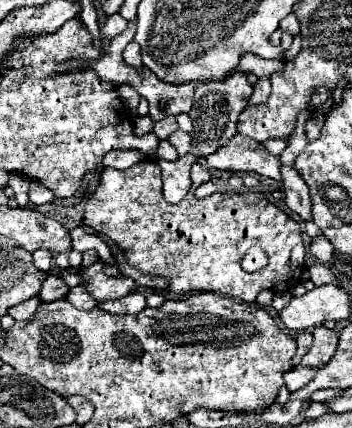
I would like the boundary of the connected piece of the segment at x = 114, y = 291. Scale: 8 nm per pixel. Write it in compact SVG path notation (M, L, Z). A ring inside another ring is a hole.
M94 264L90 268L82 268L82 278L86 290L96 300L116 300L132 294L138 284L128 276L106 276L102 272L102 264Z

